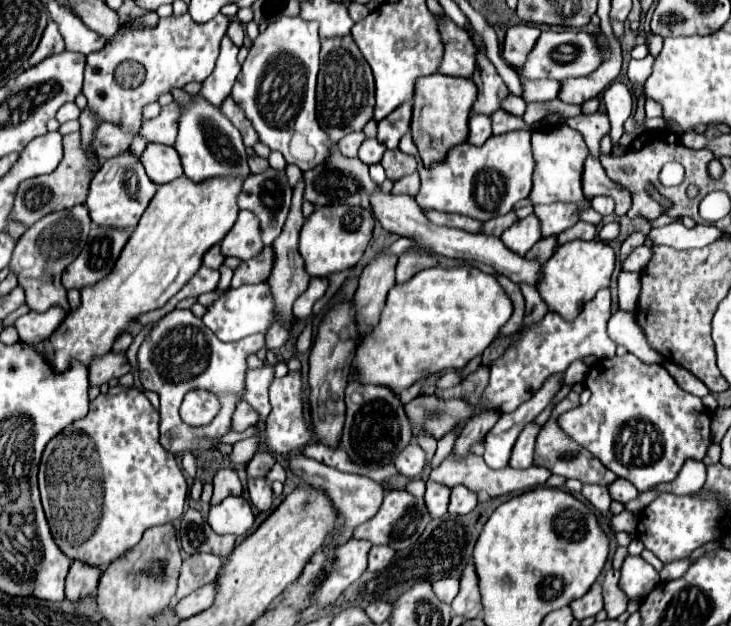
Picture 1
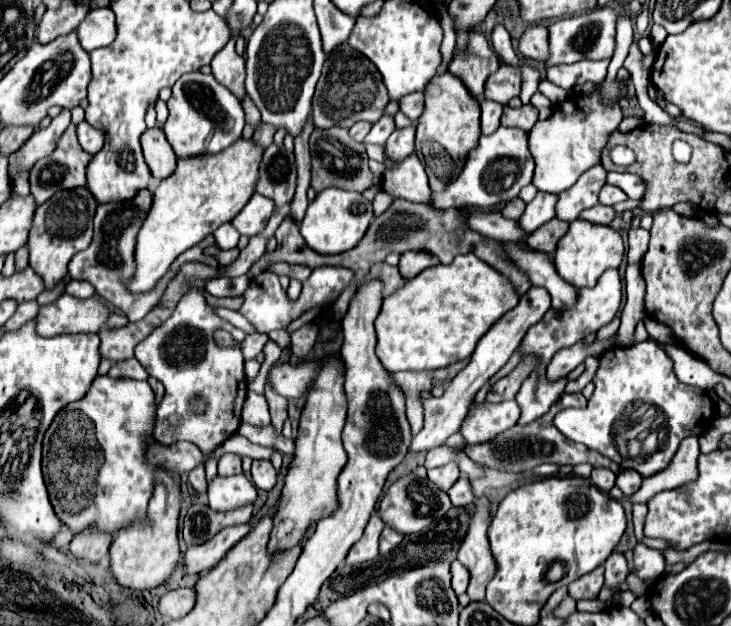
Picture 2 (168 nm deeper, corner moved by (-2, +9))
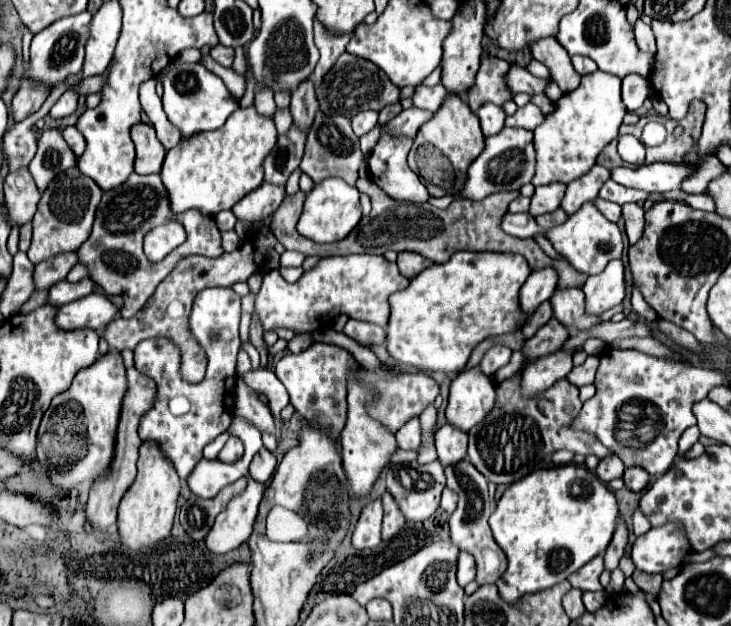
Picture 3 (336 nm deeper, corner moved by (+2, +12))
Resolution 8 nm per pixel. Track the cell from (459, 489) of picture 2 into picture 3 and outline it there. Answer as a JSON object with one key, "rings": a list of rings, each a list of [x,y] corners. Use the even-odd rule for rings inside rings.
{"rings":[[[444,490],[442,492],[442,502],[440,502],[440,508],[444,510],[444,512],[448,512],[448,514],[452,514],[454,510],[456,510],[456,504],[458,504],[458,496],[452,492],[452,490]]]}

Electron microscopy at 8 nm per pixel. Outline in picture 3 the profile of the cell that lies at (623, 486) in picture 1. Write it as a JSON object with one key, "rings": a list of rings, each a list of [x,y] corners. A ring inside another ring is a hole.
{"rings":[[[626,468],[622,478],[632,492],[642,492],[650,482],[650,474],[644,468]]]}

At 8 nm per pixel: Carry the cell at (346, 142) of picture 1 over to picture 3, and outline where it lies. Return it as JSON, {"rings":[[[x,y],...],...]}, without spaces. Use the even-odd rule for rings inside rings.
{"rings":[[[374,110],[358,112],[358,114],[352,118],[352,130],[354,130],[356,136],[368,134],[376,124],[378,124],[378,114],[376,114]]]}

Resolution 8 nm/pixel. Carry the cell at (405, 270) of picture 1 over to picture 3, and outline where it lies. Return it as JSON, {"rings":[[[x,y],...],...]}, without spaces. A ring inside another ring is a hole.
{"rings":[[[400,252],[398,254],[398,268],[400,272],[406,276],[406,278],[414,278],[418,276],[424,268],[432,266],[434,262],[420,256],[420,254],[414,254],[414,252]]]}

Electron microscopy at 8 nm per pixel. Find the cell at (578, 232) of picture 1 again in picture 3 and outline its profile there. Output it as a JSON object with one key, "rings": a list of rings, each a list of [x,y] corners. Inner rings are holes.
{"rings":[[[596,198],[594,204],[596,204],[596,208],[598,208],[610,222],[618,222],[618,220],[620,220],[620,216],[622,216],[622,208],[620,208],[618,204],[608,202],[608,200],[600,200],[600,198]]]}

